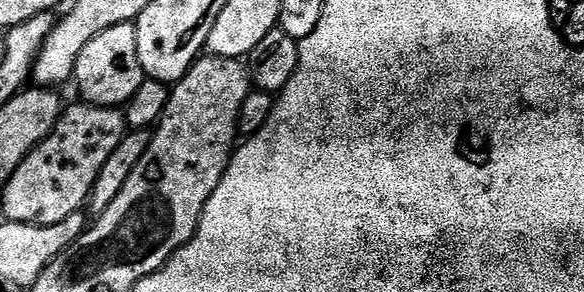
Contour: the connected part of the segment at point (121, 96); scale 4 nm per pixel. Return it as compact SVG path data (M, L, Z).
M121 24L112 26L92 42L80 50L80 58L76 58L76 66L72 77L73 83L78 83L78 92L87 104L104 106L105 108L116 108L125 106L140 90L144 73L140 66L140 54L136 50L136 27L134 24Z

